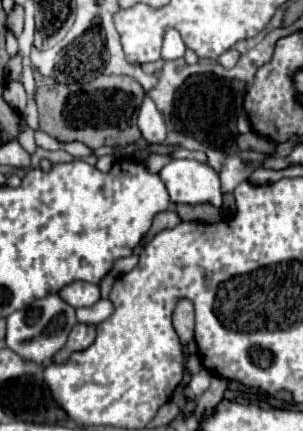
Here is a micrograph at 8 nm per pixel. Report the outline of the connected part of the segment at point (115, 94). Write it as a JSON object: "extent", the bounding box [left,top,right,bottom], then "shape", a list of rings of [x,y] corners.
{"extent":[36,75,146,149],"shape":[[[36,75],[36,105],[40,113],[40,129],[58,141],[82,141],[90,149],[100,145],[130,145],[140,139],[140,129],[136,125],[138,109],[146,91],[142,85],[128,75],[100,75],[98,79],[84,85],[54,85],[50,79],[44,81],[42,97],[42,77]]]}

